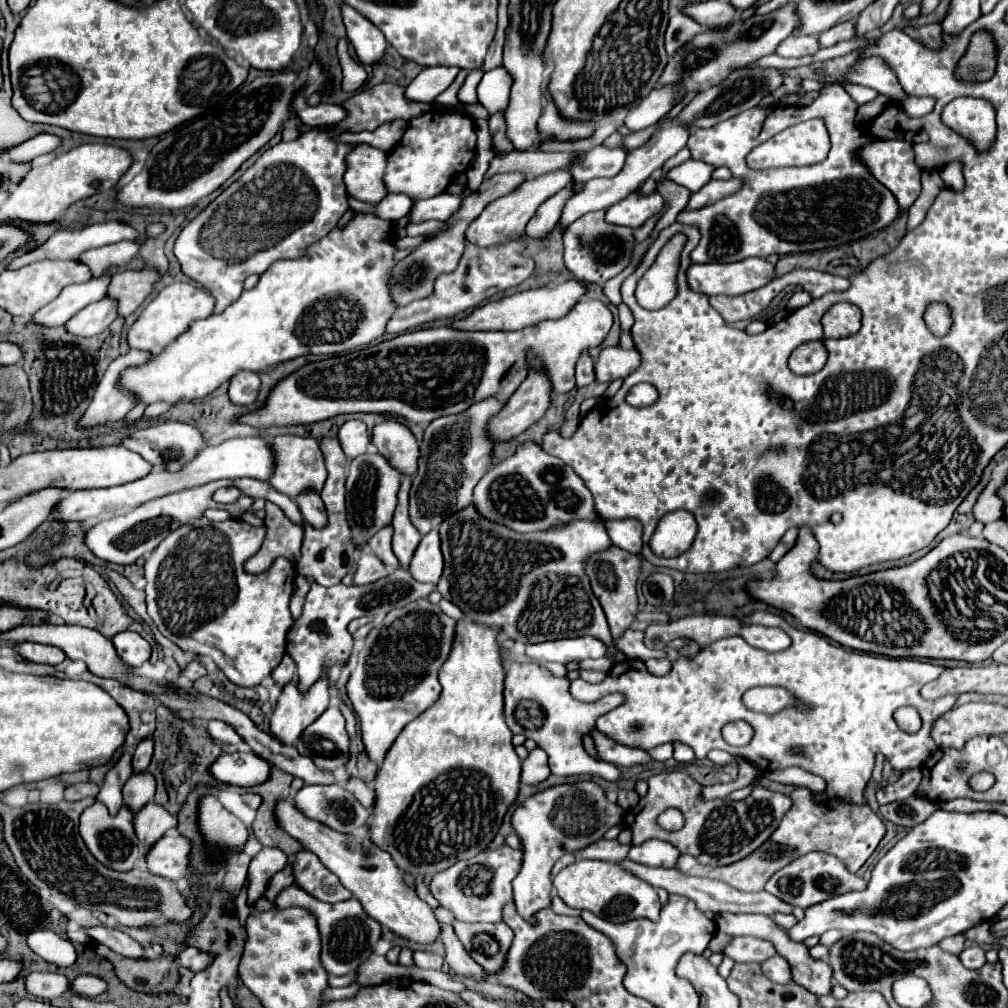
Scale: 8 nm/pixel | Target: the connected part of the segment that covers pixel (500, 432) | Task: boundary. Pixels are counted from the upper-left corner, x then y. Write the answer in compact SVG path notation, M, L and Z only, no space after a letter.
M533 360L531 366L533 370L523 386L519 386L501 412L489 420L487 436L491 442L509 442L547 412L551 402L551 384L541 372L537 360Z

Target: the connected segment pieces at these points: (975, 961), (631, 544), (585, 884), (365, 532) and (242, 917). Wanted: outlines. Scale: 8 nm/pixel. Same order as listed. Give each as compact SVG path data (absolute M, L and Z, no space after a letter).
M975 944L975 946L965 948L965 950L959 954L959 958L961 958L963 966L967 966L967 968L971 968L971 970L977 970L977 968L981 968L981 966L985 964L985 950Z
M623 520L623 522L605 522L607 534L611 542L631 554L641 552L641 524L637 520Z
M577 860L571 866L565 866L561 874L555 876L553 886L557 890L557 896L567 906L577 910L589 910L609 922L629 922L633 918L659 918L661 902L657 890L613 862Z
M363 454L351 462L347 478L347 522L351 526L351 538L355 548L365 548L367 542L383 528L391 526L391 516L397 506L397 492L401 474L389 466L379 454Z
M247 878L243 884L243 887L236 898L235 905L237 915L240 921L240 924L245 928L246 927L246 920L250 914L250 908L247 906Z

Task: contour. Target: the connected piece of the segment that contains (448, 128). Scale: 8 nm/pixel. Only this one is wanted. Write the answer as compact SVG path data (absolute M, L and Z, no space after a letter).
M431 110L409 120L401 142L389 152L385 186L389 192L403 192L411 200L423 200L445 192L457 174L467 172L475 156L475 122L457 110Z

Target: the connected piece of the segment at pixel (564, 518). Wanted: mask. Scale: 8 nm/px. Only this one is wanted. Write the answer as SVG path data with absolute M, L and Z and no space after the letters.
M537 442L519 444L511 458L491 466L475 486L473 500L485 518L515 532L545 530L557 522L571 522L575 518L599 518L593 508L593 496L583 480L571 470L571 466L549 456Z

